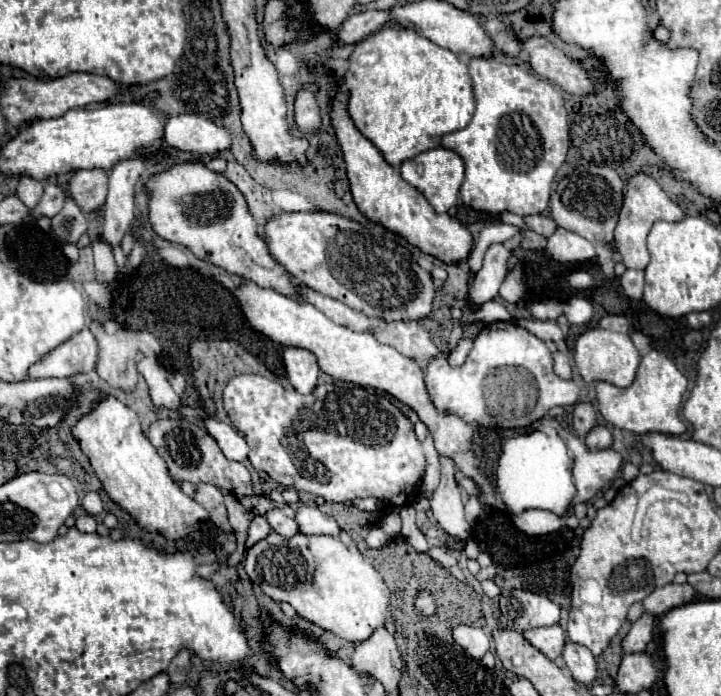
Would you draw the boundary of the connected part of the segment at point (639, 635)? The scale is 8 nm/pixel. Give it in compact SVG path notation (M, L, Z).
M644 612L644 614L632 624L628 636L624 638L624 642L622 642L624 652L626 652L626 654L630 654L630 652L642 652L642 650L648 646L650 638L652 638L654 626L656 626L656 616Z

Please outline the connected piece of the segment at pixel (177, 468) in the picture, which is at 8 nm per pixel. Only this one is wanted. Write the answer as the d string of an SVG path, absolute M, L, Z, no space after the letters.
M176 418L176 420L156 420L150 424L148 430L148 440L152 442L152 446L158 450L158 454L164 458L168 472L174 480L186 480L186 482L208 482L214 484L218 488L230 490L234 496L244 496L244 494L252 494L252 486L250 486L250 472L238 464L238 462L230 462L218 442L206 432L206 428L196 426L184 418Z

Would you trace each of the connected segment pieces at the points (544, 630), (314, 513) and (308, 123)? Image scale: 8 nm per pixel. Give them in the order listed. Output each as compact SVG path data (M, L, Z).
M560 624L526 630L524 638L530 640L530 644L534 648L538 648L550 660L556 660L562 654L564 646L566 646L566 634L564 634L564 630L562 630Z
M300 504L294 520L302 534L332 534L332 536L336 536L340 532L340 526L336 524L336 520L326 516L324 512L320 512L318 506L314 506L314 504Z
M304 86L304 90L298 92L296 96L296 124L300 126L302 132L310 134L320 128L320 110L314 100L314 86Z

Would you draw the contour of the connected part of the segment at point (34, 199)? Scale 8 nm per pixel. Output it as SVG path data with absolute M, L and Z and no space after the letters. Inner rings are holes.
M22 176L20 178L20 184L18 184L18 190L16 190L16 196L28 206L28 208L34 208L34 204L38 204L40 196L44 192L44 184L30 178L30 176Z

